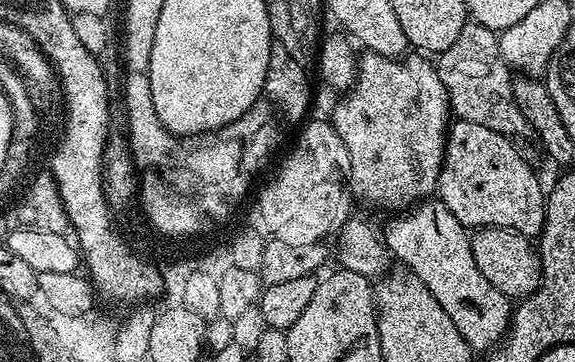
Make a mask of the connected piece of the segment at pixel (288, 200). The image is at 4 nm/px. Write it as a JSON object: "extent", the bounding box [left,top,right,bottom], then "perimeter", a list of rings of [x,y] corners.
{"extent":[249,120,352,247],"perimeter":[[[330,120],[310,121],[298,130],[299,138],[291,154],[284,159],[283,166],[276,171],[275,178],[259,194],[254,194],[255,202],[254,197],[250,202],[249,225],[265,242],[280,241],[290,243],[293,247],[314,245],[322,242],[323,236],[346,221],[352,212],[349,151],[345,151],[345,143],[341,143],[341,135],[337,135]]]}

